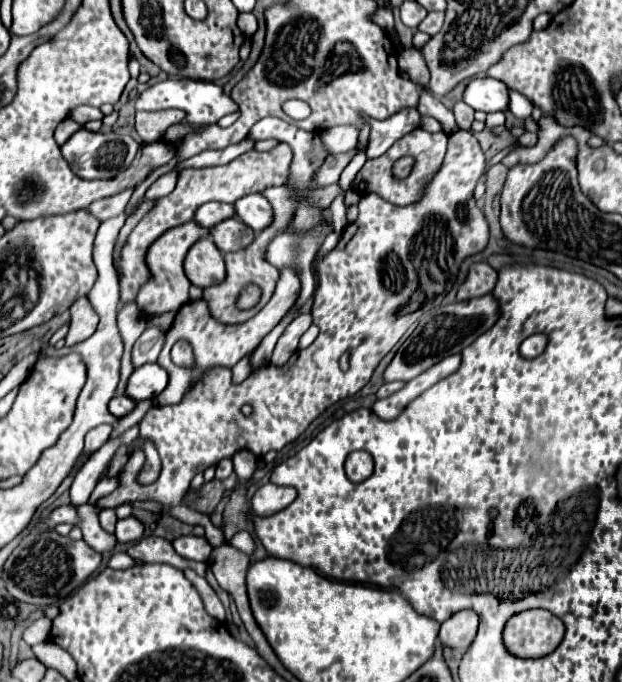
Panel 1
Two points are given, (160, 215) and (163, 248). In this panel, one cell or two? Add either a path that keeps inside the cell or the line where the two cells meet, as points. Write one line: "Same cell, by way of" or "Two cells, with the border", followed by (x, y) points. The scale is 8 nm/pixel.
Two cells, with the border (145, 256), (145, 254), (148, 254), (148, 249), (152, 247), (153, 242), (156, 242), (157, 238), (161, 237), (161, 234), (181, 224)

